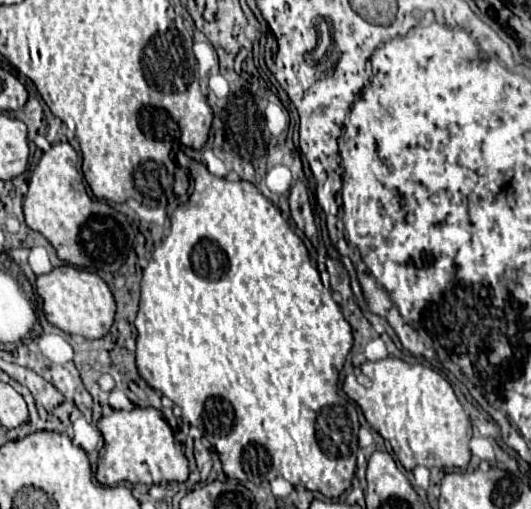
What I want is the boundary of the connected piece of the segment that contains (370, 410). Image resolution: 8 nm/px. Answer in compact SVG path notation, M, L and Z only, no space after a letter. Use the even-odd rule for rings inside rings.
M389 356L379 362L365 362L357 366L351 374L347 374L343 382L343 392L361 406L371 428L377 430L385 440L386 450L390 454L397 454L397 460L403 464L405 470L413 470L415 466L467 468L469 458L471 458L471 450L469 450L471 420L463 412L449 382L443 376L439 376L435 370L423 364L411 366L399 358Z

